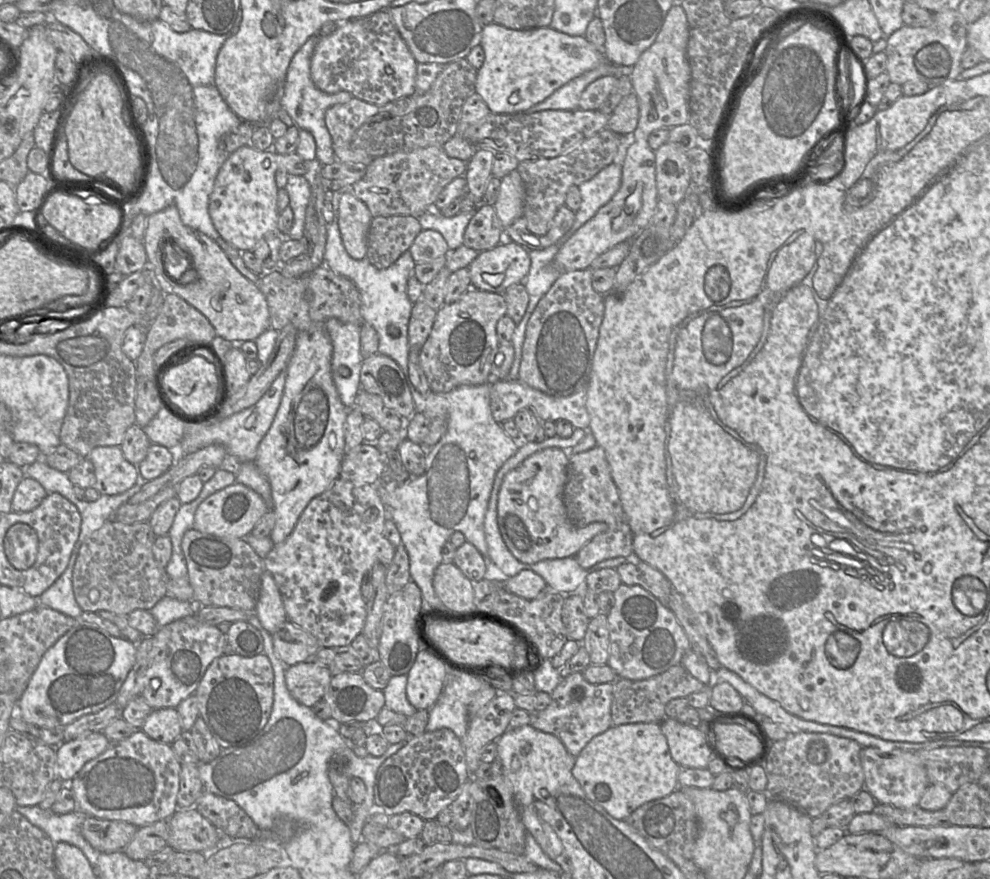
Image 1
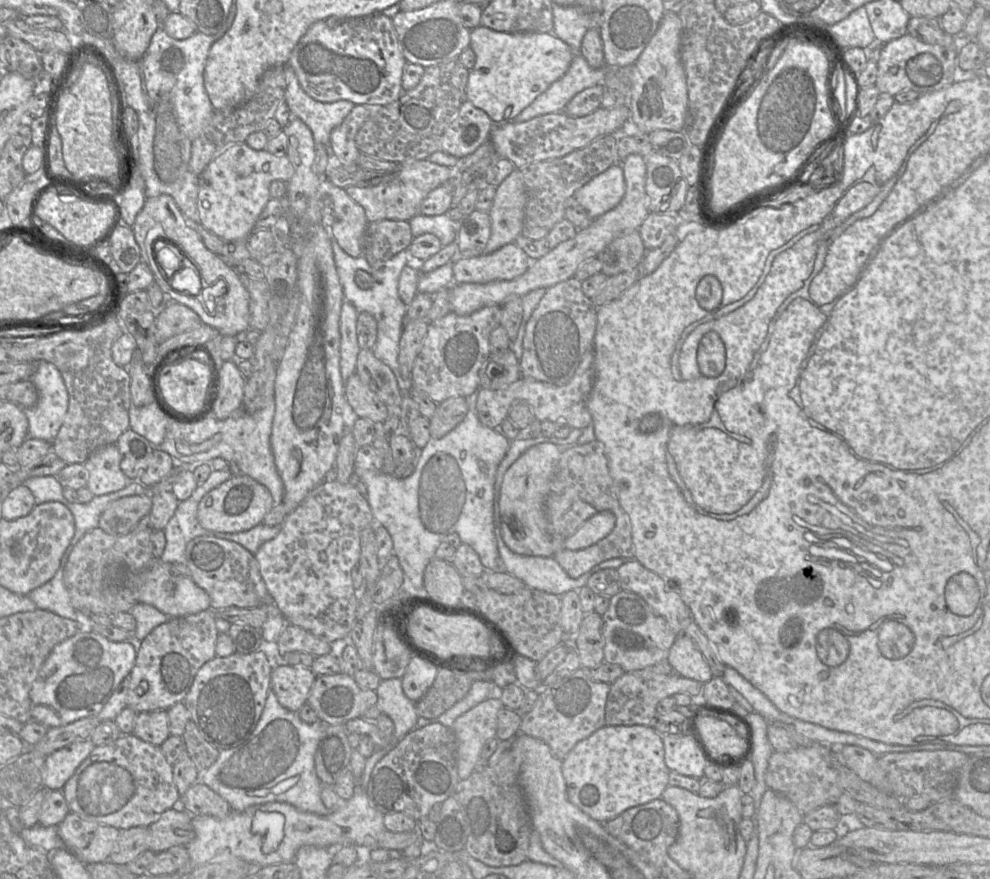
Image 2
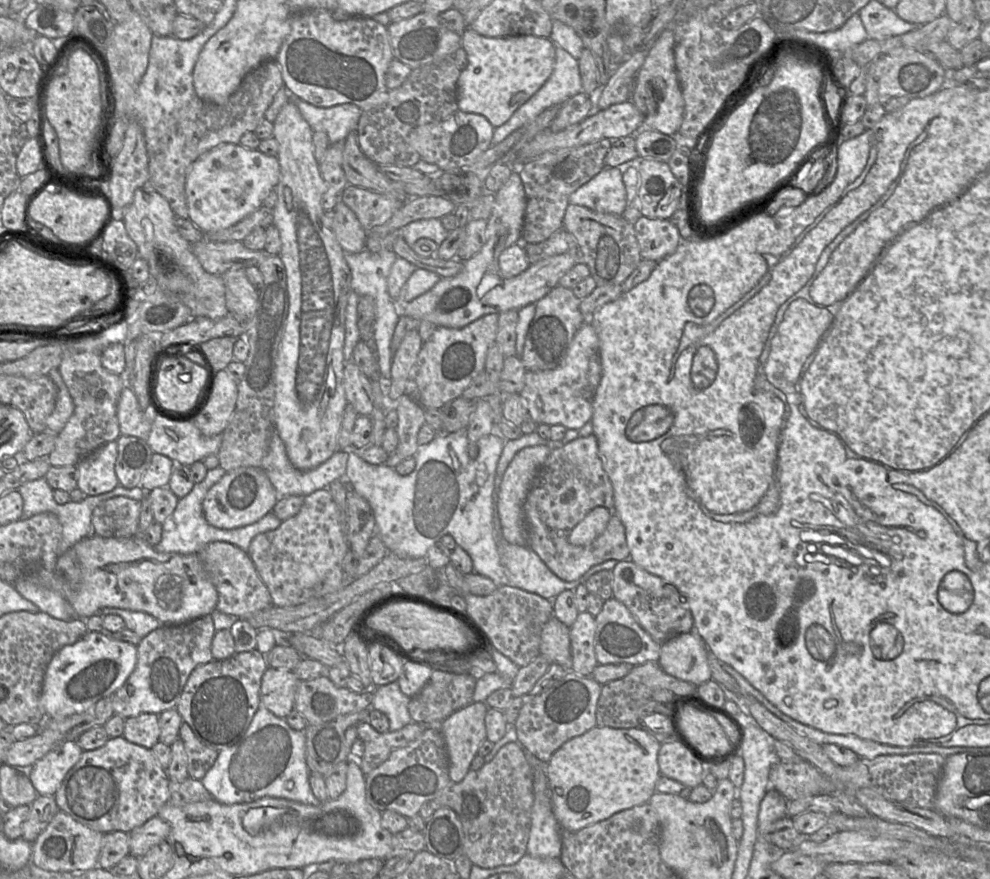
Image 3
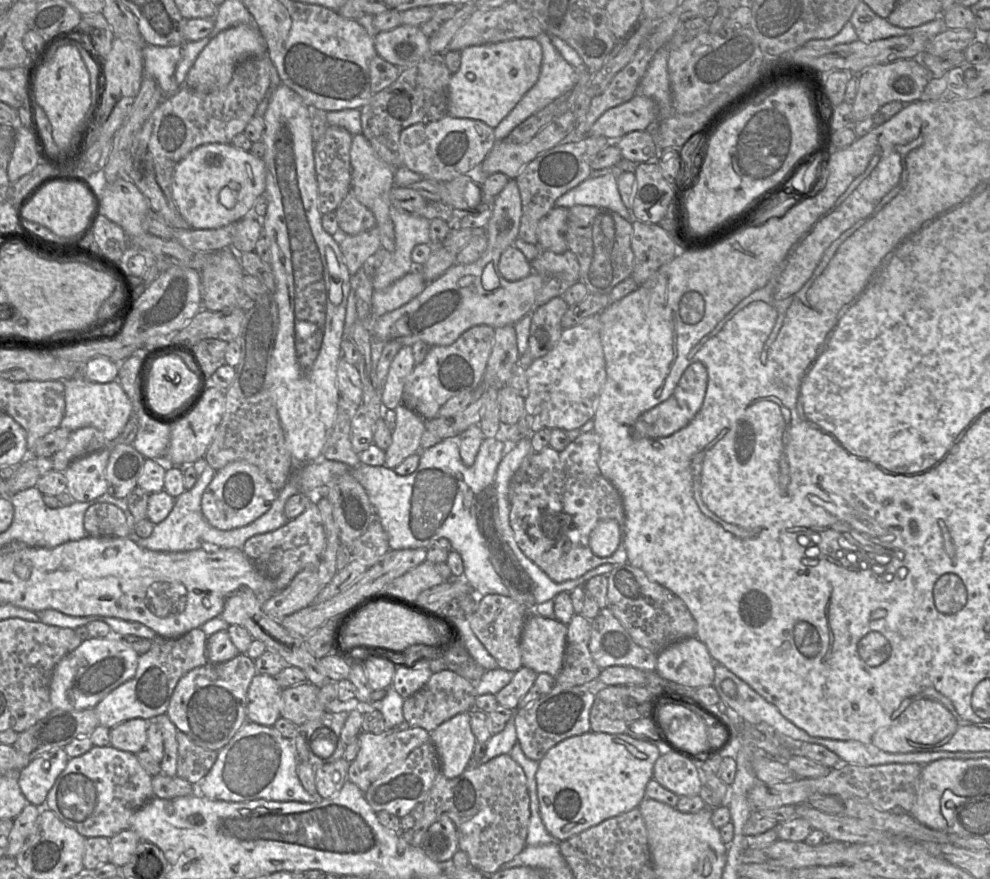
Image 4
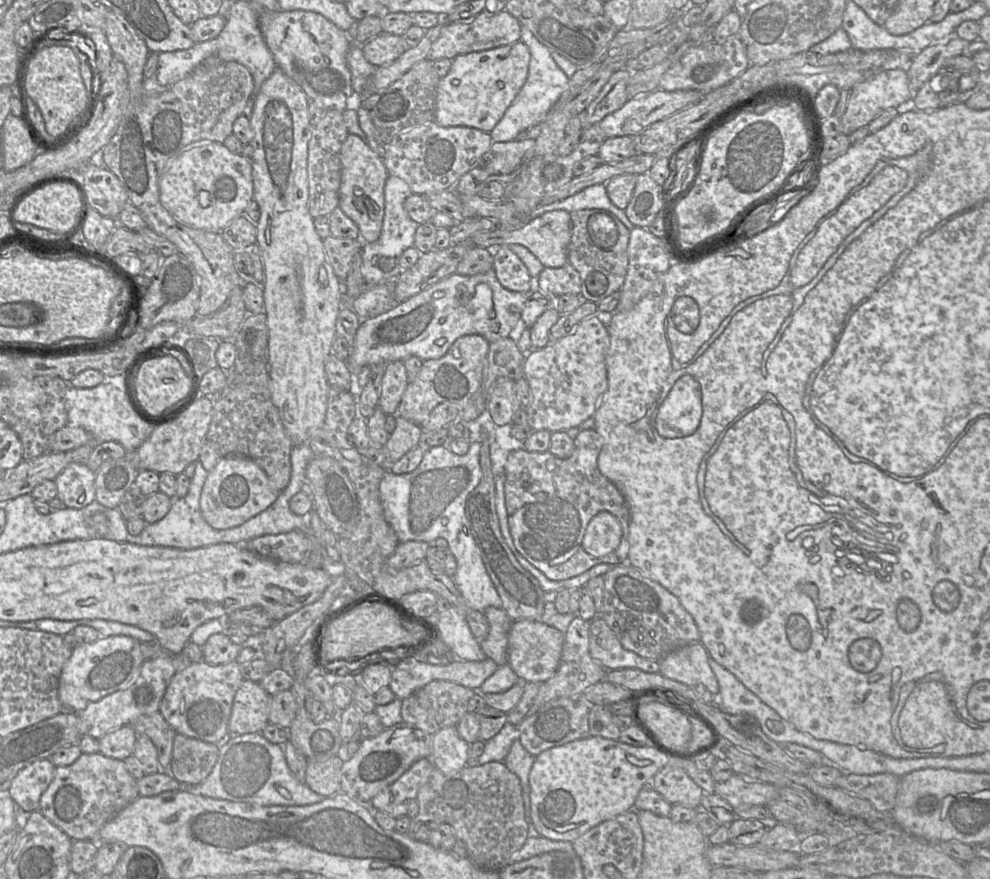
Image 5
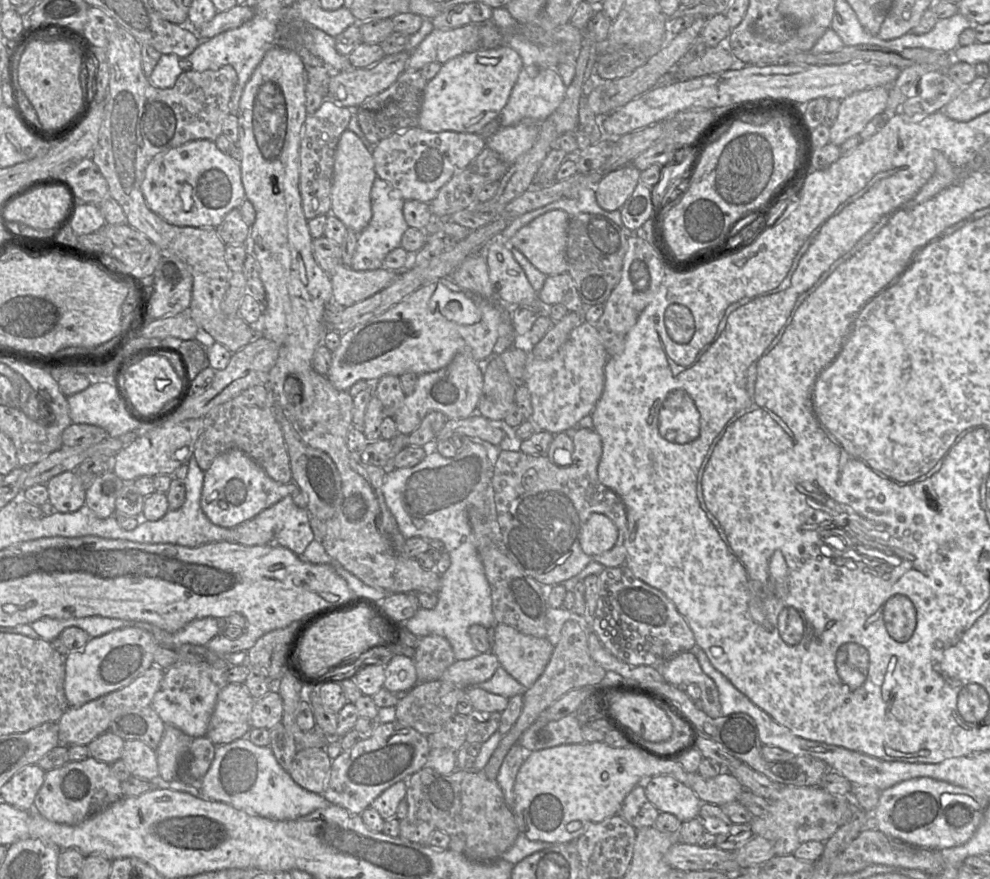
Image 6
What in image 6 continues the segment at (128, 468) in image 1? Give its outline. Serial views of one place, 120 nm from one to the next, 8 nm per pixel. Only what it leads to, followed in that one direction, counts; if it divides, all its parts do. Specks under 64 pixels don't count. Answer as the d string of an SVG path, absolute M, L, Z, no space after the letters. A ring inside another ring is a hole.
M66 471L51 478L47 483L48 502L57 512L78 511L85 505L86 487L75 471Z

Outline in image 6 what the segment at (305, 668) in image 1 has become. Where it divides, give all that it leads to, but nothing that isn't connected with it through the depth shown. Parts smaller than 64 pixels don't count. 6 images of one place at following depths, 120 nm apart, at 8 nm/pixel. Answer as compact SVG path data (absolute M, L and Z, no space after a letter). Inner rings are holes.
M243 683L227 684L218 694L206 737L220 746L244 738L250 732L255 699Z

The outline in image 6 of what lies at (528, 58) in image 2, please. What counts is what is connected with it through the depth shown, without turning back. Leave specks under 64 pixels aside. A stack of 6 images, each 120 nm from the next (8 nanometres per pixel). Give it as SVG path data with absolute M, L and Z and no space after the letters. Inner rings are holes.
M508 45L468 52L450 59L442 64L438 74L424 89L418 126L434 133L479 134L484 126L500 116L522 66L520 55Z

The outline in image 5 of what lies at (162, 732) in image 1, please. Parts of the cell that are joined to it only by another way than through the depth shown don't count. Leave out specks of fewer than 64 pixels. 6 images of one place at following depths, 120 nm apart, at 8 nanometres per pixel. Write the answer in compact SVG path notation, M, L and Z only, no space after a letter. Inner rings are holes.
M131 724L109 731L99 738L99 752L118 760L124 760L134 752L138 734Z

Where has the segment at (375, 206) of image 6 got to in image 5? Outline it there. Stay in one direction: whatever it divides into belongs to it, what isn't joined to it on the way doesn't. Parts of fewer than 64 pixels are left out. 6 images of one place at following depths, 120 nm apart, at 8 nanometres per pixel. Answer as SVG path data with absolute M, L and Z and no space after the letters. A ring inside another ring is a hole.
M388 176L384 186L384 217L380 237L373 243L364 243L361 250L361 273L368 286L396 279L402 272L399 259L402 253L414 246L414 236L419 224L405 211L403 204L412 193L409 185L399 177Z

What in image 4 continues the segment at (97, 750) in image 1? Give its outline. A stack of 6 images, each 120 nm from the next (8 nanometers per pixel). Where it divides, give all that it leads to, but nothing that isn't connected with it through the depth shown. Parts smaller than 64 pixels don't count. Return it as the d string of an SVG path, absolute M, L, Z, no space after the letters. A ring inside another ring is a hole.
M64 748L49 751L32 759L16 772L20 789L29 804L44 807L46 797L69 761Z

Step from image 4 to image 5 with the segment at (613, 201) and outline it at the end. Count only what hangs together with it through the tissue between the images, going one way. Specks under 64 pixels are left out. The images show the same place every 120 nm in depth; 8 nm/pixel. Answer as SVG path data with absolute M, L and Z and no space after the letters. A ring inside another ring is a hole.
M603 183L589 186L565 199L538 207L529 214L527 221L531 221L549 211L565 210L568 212L573 212L583 209L602 209L609 211L614 214L630 231L634 227L628 219L625 211L618 208L609 199L605 184Z

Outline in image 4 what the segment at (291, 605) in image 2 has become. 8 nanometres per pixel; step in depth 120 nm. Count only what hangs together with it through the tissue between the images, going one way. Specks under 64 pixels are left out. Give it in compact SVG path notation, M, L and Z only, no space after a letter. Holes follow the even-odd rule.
M311 503L301 515L289 520L279 529L249 538L241 550L254 567L274 584L277 593L284 590L307 566L319 562L325 544L325 531L320 511L316 503Z

